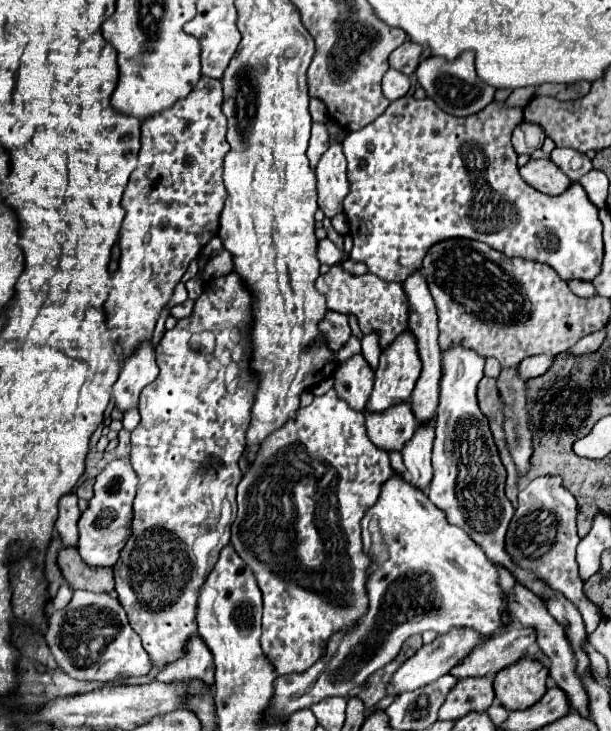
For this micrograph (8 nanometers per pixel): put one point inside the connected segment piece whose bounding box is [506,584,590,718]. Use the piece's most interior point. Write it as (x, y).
(529, 609)

